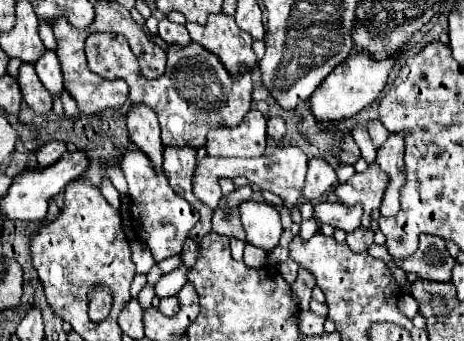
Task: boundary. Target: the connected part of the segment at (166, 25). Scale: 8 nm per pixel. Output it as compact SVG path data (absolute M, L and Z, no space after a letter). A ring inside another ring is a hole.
M162 19L158 23L158 35L166 43L178 43L178 45L188 45L190 43L190 35L188 35L186 27L178 25L178 23L172 23L170 19Z

